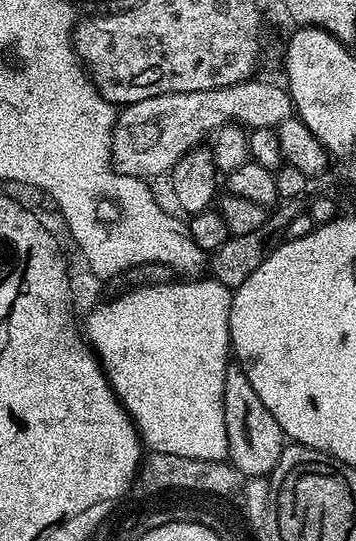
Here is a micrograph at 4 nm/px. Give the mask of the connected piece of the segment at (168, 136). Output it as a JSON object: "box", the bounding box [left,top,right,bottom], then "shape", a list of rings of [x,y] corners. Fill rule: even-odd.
{"box":[110,78,293,181],"shape":[[[258,78],[216,90],[144,98],[144,102],[127,104],[119,111],[110,136],[110,162],[120,174],[139,176],[144,181],[149,181],[150,176],[165,177],[186,152],[199,147],[205,136],[213,137],[226,125],[276,128],[293,114],[289,91],[283,85],[260,82]]]}

